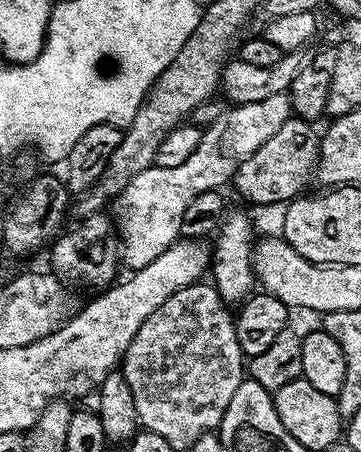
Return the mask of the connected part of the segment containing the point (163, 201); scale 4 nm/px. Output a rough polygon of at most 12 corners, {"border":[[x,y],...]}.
{"border":[[285,92],[235,104],[177,167],[136,174],[113,205],[120,260],[148,266],[196,194],[292,118]]}

